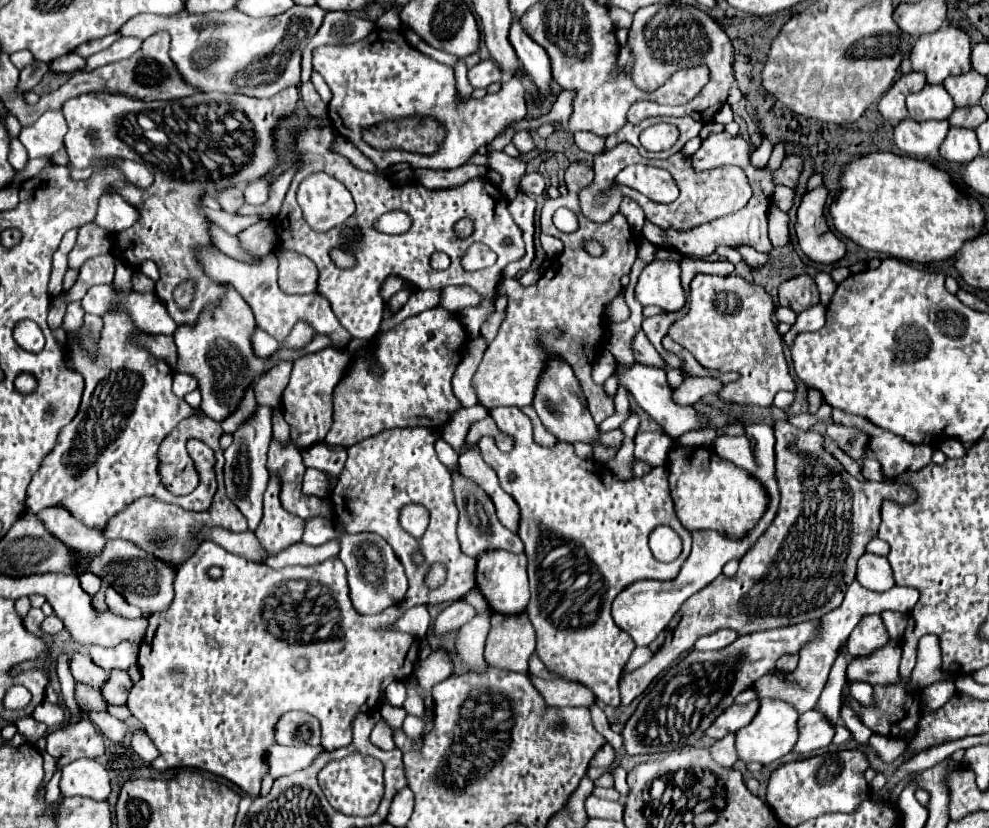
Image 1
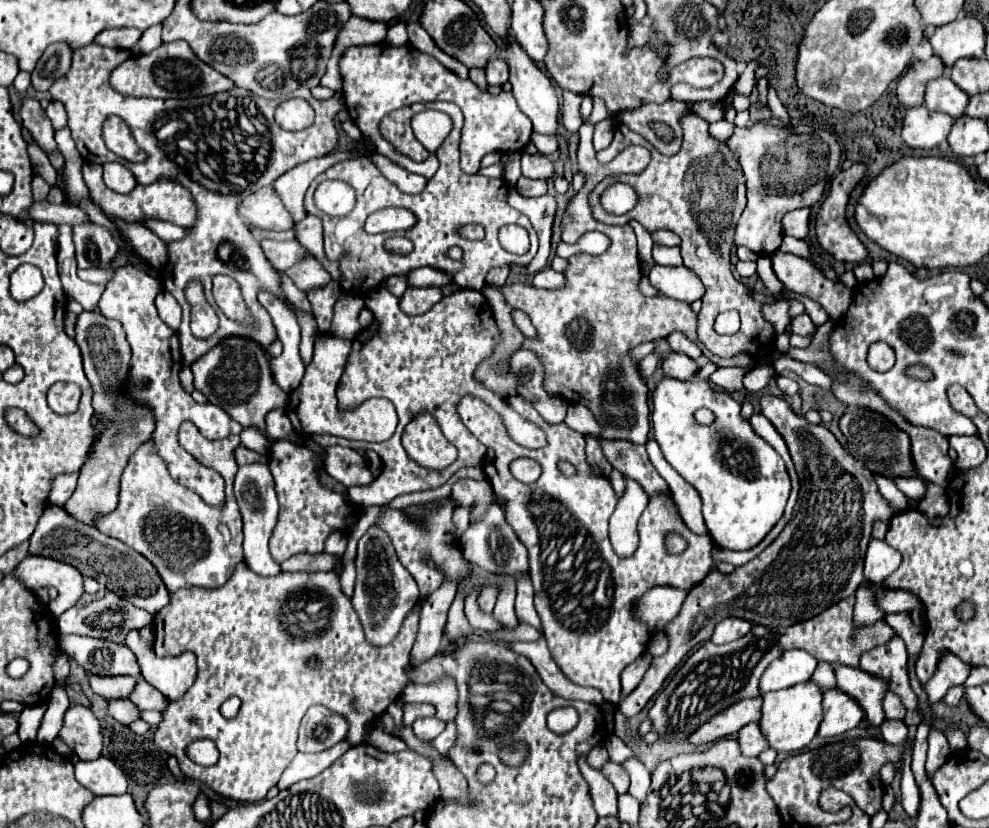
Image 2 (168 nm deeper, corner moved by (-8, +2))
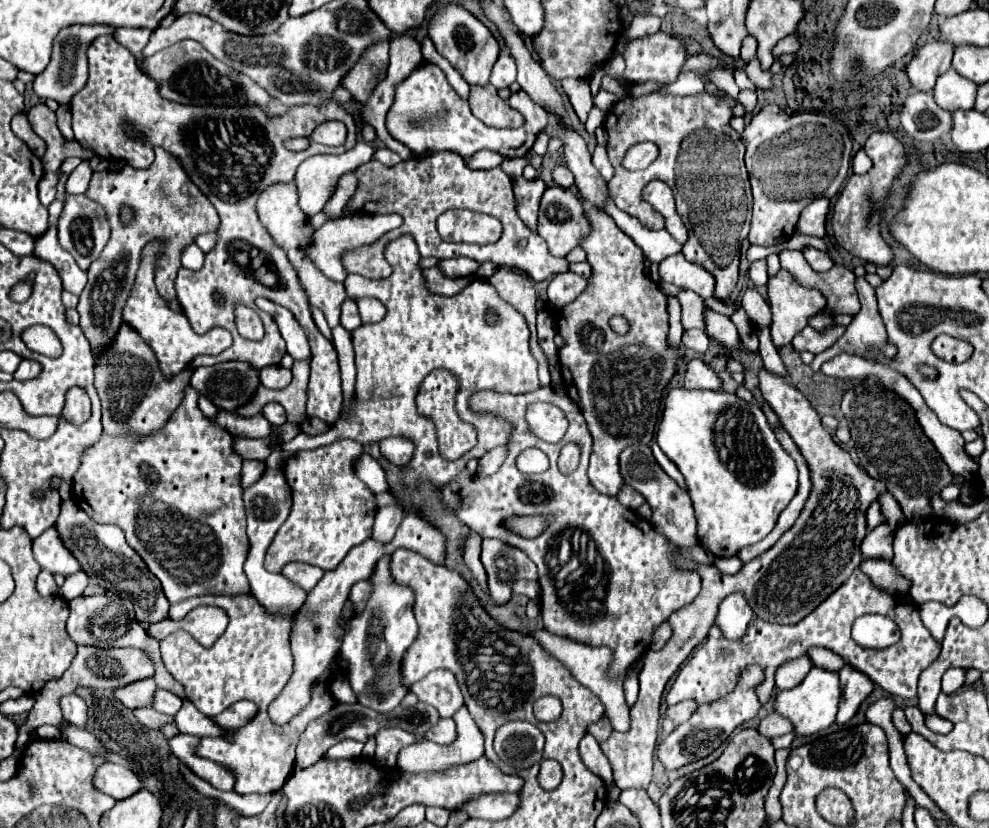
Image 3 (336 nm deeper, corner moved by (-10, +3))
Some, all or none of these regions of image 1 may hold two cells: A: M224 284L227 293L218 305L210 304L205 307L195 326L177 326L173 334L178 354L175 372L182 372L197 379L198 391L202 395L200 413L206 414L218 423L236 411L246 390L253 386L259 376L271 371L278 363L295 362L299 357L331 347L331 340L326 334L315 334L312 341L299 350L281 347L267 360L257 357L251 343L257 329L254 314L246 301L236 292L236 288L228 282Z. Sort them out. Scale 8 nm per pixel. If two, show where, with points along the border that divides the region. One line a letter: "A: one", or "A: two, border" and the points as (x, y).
A: one

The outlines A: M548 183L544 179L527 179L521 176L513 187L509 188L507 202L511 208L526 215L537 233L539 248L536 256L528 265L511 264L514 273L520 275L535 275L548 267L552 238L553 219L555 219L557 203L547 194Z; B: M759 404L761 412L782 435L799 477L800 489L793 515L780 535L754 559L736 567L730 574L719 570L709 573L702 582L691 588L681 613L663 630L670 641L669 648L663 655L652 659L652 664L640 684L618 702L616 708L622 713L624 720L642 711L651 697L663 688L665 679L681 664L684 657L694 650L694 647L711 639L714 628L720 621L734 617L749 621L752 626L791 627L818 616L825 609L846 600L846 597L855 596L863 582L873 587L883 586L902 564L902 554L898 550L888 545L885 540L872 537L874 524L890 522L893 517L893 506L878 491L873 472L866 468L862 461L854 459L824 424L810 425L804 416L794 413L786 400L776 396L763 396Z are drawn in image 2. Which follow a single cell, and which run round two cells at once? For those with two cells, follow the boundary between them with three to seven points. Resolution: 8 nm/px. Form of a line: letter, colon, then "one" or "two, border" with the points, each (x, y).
A: two, border (514, 186), (524, 196), (546, 194)
B: two, border (872, 538), (867, 544), (863, 561), (862, 571), (865, 581)

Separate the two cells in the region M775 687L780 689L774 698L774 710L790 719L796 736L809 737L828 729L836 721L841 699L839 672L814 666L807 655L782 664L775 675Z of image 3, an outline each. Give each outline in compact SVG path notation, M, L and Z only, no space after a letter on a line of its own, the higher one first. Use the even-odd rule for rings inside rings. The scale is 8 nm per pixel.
M807 655L782 664L775 675L775 687L781 690L792 690L804 680L813 664Z
M811 666L807 676L792 690L781 690L774 698L774 710L783 717L790 719L796 736L809 737L816 732L828 729L836 721L841 699L839 672Z

